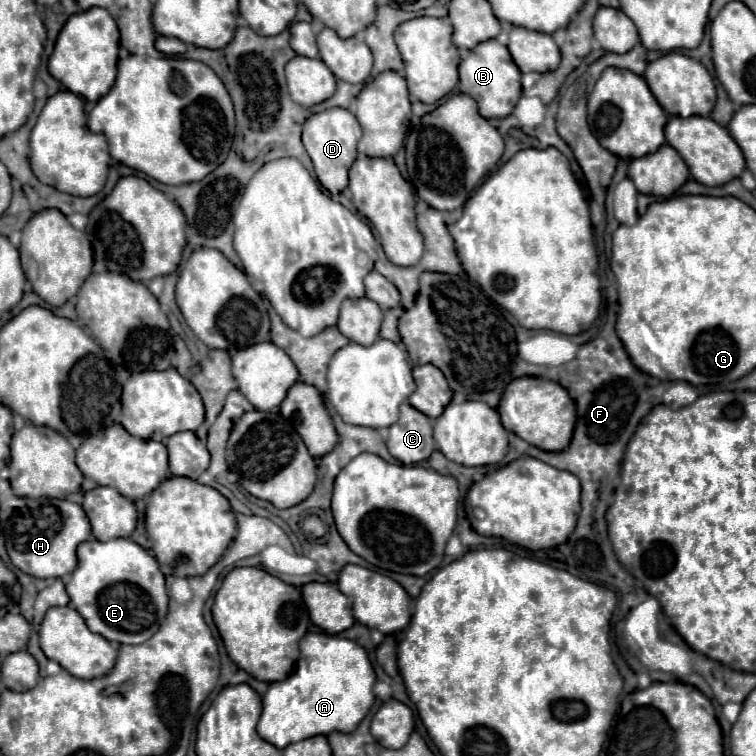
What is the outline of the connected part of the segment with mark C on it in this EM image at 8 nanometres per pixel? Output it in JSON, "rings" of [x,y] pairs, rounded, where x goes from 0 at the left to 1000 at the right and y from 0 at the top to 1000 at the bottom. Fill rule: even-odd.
{"rings":[[[538,530],[530,533],[528,554],[515,565],[512,594],[533,615],[567,607],[575,597],[570,554],[546,541]]]}

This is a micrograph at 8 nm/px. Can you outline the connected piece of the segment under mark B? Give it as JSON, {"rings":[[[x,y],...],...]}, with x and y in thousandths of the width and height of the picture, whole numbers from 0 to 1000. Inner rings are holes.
{"rings":[[[647,52],[642,57],[634,57],[607,86],[607,120],[615,126],[623,126],[631,139],[634,149],[642,157],[655,155],[671,155],[676,152],[679,142],[684,139],[689,128],[689,94],[679,83],[673,67],[668,60],[663,60],[657,52]]]}

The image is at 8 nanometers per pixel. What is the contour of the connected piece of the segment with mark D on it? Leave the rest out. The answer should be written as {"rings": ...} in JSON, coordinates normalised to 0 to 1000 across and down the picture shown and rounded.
{"rings":[[[440,142],[427,149],[411,152],[401,165],[401,192],[414,213],[417,231],[430,253],[438,258],[451,255],[459,247],[459,226],[472,208],[472,189],[478,184],[478,165],[459,144]]]}

